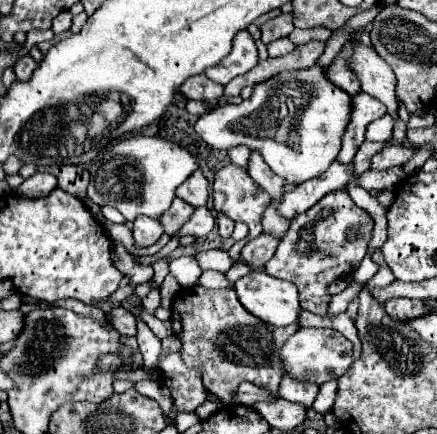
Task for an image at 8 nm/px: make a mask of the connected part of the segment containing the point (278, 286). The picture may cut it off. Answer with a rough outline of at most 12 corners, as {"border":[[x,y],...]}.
{"border":[[250,272],[234,284],[240,304],[274,326],[298,322],[292,282]]}

